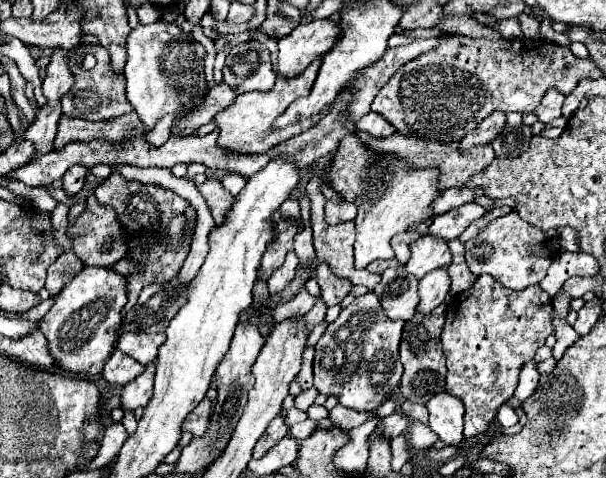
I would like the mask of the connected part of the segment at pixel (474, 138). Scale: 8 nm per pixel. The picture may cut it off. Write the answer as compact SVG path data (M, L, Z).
M493 113L493 115L485 117L485 121L481 121L481 125L477 125L477 129L469 131L463 137L463 141L459 143L461 151L469 151L475 145L487 145L487 143L491 143L499 135L499 131L503 127L505 127L505 113Z

